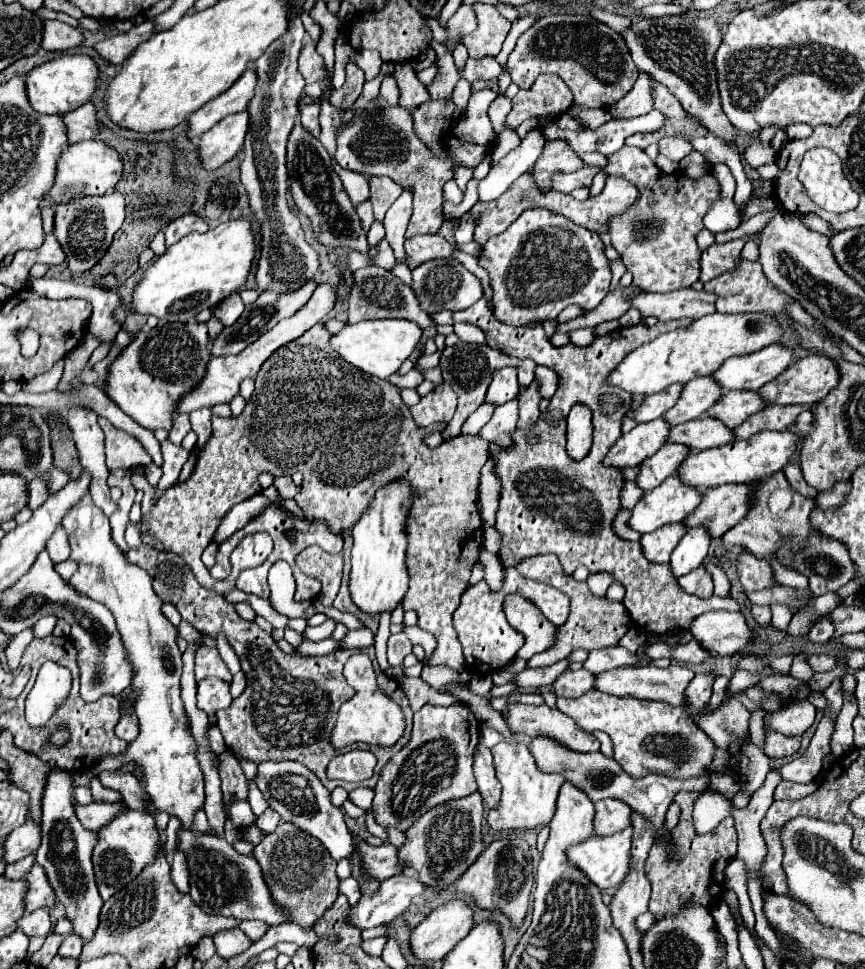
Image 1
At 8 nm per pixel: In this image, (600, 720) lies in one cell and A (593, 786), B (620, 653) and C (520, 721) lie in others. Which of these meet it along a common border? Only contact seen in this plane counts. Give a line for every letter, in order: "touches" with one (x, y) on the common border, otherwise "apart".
A: touches (655, 773)
B: apart
C: touches (574, 721)

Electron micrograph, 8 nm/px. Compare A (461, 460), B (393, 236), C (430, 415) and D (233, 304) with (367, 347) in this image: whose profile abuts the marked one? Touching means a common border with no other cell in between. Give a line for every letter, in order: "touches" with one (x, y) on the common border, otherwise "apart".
A: touches (352, 364)
B: apart
C: apart
D: apart

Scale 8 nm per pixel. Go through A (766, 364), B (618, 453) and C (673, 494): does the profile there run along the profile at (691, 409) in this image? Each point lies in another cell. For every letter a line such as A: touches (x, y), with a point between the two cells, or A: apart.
A: touches (716, 384)
B: touches (665, 422)
C: apart

